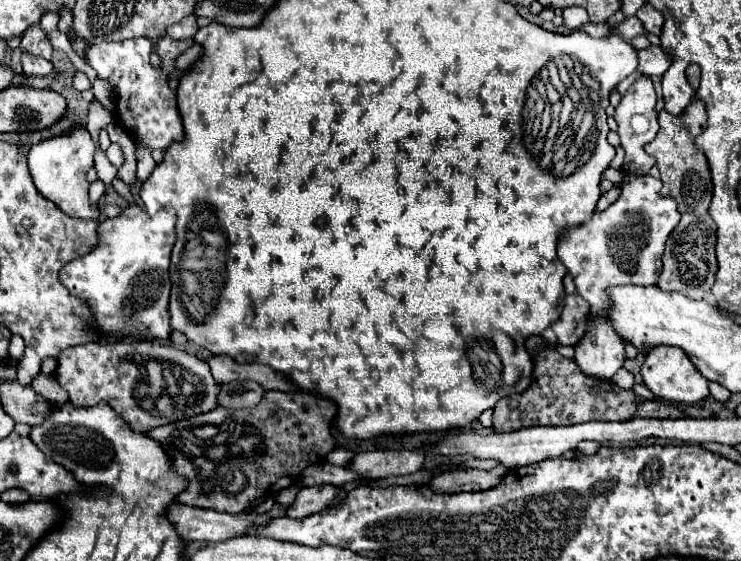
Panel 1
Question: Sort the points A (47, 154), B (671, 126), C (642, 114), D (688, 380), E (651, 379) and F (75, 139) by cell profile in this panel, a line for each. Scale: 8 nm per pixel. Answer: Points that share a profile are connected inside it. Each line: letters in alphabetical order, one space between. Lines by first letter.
A F
B
C
D E

